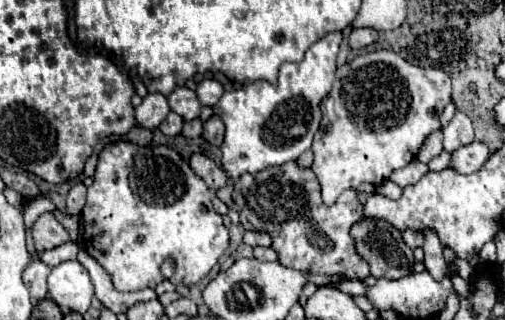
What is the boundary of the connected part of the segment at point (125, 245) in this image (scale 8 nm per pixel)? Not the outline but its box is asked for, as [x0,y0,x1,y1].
[77,141,229,291]

